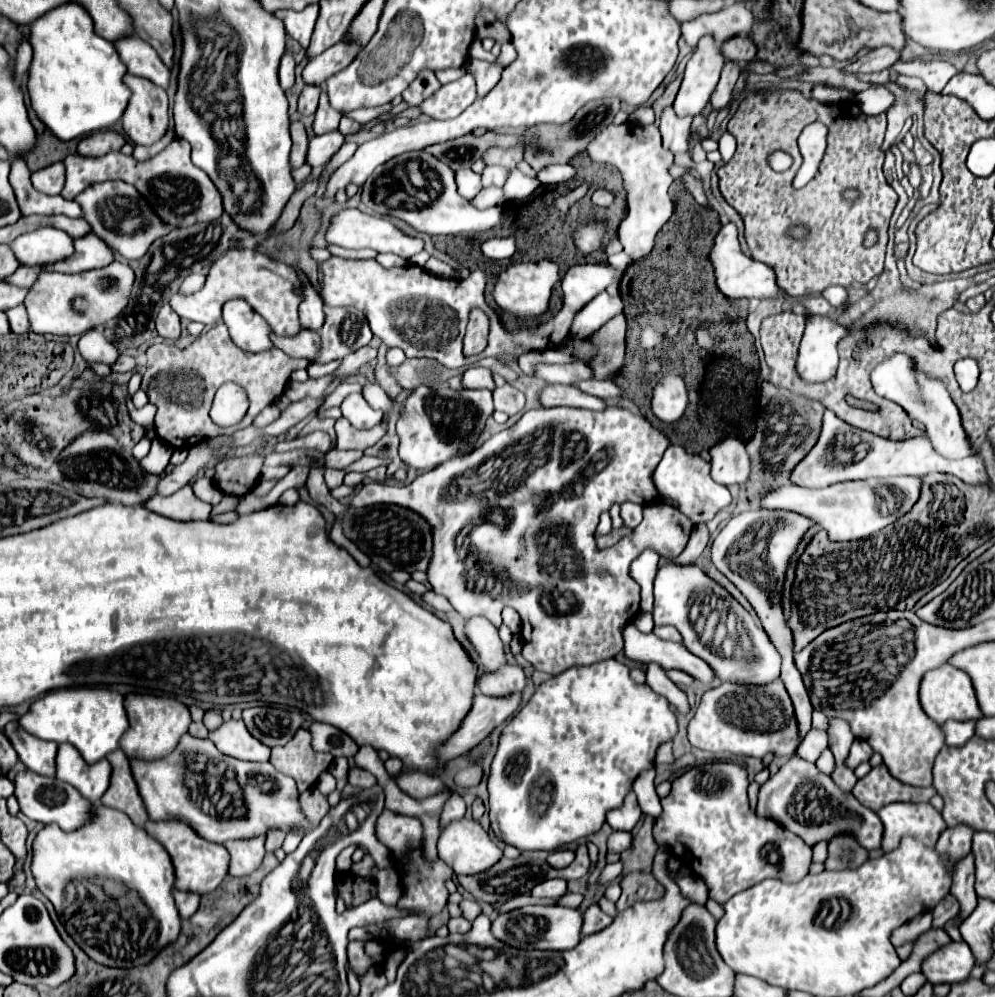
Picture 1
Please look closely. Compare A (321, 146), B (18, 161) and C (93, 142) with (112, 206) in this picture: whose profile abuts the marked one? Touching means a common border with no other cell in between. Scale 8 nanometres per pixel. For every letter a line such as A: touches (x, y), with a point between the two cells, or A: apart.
A: apart
B: touches (80, 206)
C: apart

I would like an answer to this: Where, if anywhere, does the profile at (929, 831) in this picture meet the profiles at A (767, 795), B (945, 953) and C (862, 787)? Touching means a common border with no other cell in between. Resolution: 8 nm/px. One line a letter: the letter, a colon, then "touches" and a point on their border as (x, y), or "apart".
A: touches (883, 828)
B: apart
C: touches (903, 801)

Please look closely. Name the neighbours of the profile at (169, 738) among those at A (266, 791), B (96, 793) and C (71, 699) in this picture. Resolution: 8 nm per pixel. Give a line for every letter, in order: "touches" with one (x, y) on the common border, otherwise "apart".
A: touches (164, 757)
B: apart
C: touches (129, 721)

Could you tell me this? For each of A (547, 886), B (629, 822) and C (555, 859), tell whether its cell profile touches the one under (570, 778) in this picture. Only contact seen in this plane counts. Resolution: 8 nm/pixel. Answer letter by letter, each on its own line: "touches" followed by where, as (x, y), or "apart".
A: apart
B: touches (618, 807)
C: touches (557, 848)

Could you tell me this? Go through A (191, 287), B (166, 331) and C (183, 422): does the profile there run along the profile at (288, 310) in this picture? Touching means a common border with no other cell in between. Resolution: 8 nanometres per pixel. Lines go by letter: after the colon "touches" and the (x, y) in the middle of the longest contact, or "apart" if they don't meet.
A: touches (197, 290)
B: touches (175, 311)
C: touches (212, 326)

